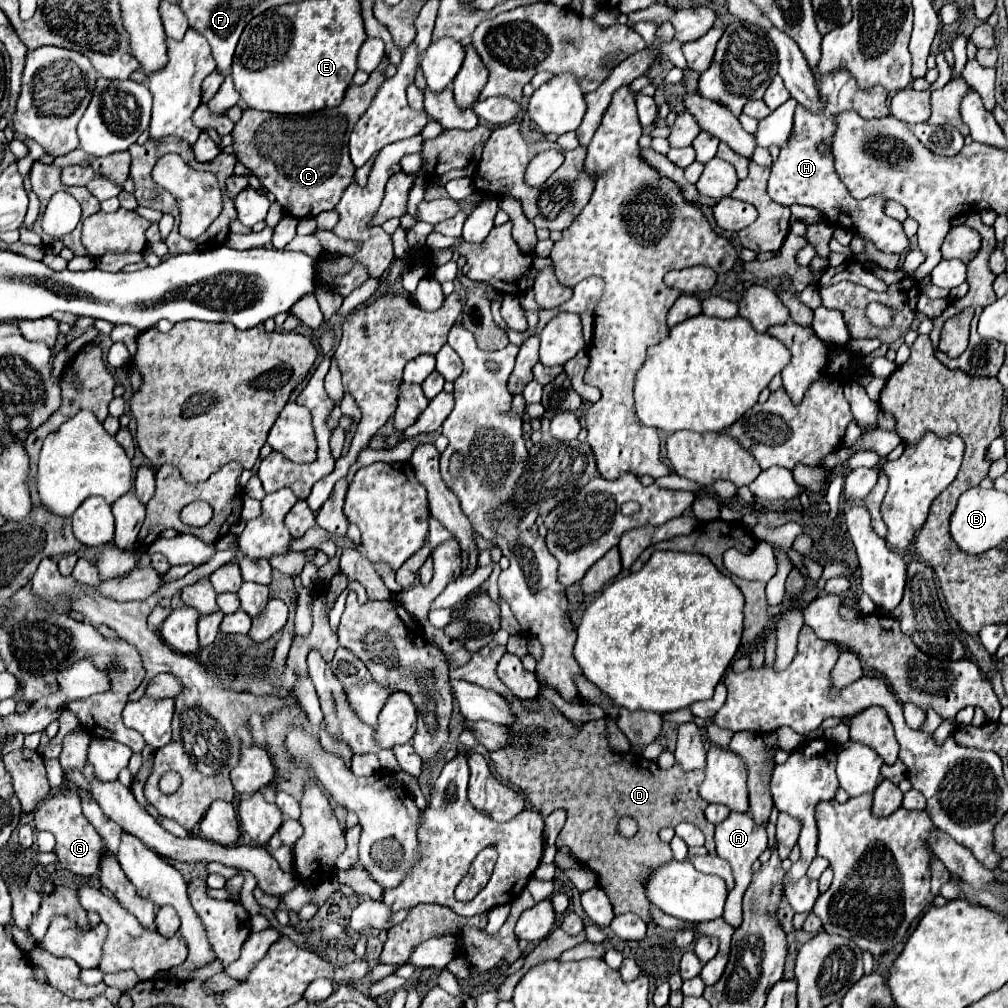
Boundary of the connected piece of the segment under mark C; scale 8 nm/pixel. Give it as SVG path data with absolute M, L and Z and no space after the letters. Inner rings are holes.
M385 54L385 58L381 60L379 68L369 76L369 80L367 80L363 86L355 86L355 84L351 84L351 86L347 88L347 92L345 92L343 102L341 102L339 106L335 106L335 108L325 108L325 110L319 110L319 112L303 114L303 116L279 116L279 114L273 114L273 112L259 112L259 110L245 110L245 112L243 112L243 118L241 118L241 120L235 124L235 128L233 128L233 138L235 138L233 148L243 148L243 156L245 156L247 160L251 160L251 172L259 178L259 182L261 182L263 188L267 188L269 192L275 194L275 198L277 198L277 202L283 206L285 214L295 216L295 218L301 220L301 218L315 218L315 216L321 214L323 210L333 210L333 208L339 204L339 198L343 196L345 188L347 188L349 184L355 182L355 166L353 166L353 162L351 162L351 158L349 158L349 148L347 148L349 132L353 130L353 126L355 126L355 122L359 120L359 116L363 116L363 114L367 112L369 102L373 102L373 96L377 94L377 88L379 88L379 86L383 84L383 80L385 80L385 68L387 68L387 64L389 64L389 58L387 58L387 54Z

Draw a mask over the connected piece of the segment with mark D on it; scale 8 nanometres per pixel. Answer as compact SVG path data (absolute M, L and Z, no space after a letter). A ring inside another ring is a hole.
M505 694L501 696L509 704L509 708L513 708L513 714L517 716L517 720L509 726L513 744L507 744L501 750L489 752L497 776L501 778L505 786L511 786L517 792L523 792L533 804L533 808L541 812L543 816L549 816L551 810L563 808L567 812L567 822L561 834L557 836L557 846L569 848L569 852L579 860L579 864L597 872L599 886L607 892L615 914L633 912L649 924L651 922L651 914L647 910L649 900L645 898L645 892L637 880L641 874L657 868L659 864L673 860L671 848L659 840L659 830L667 826L677 826L679 822L691 822L703 830L707 842L713 842L715 826L705 820L707 802L697 792L699 784L705 778L705 770L685 772L679 764L663 770L657 766L657 762L647 760L641 754L611 752L607 748L607 730L605 730L603 718L591 720L583 724L581 728L577 728L549 700L541 696L537 698L537 704L541 706L539 710L529 710L521 702L509 700ZM623 816L631 816L639 822L639 832L633 838L623 838L617 834L617 822Z

